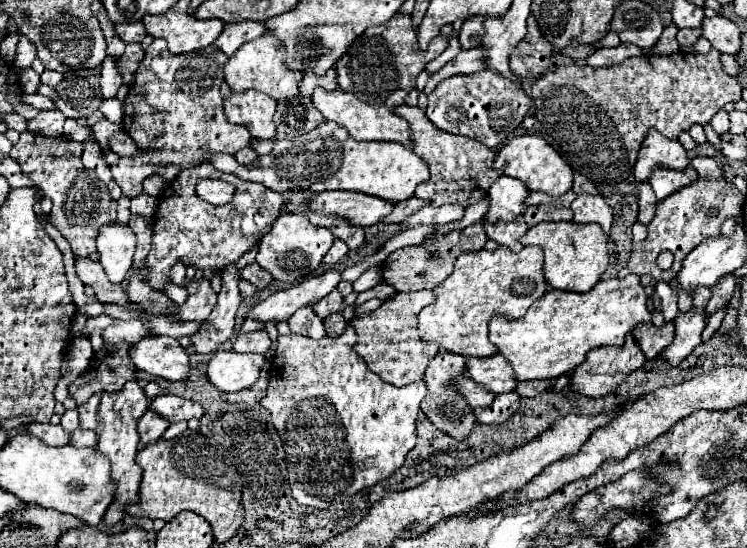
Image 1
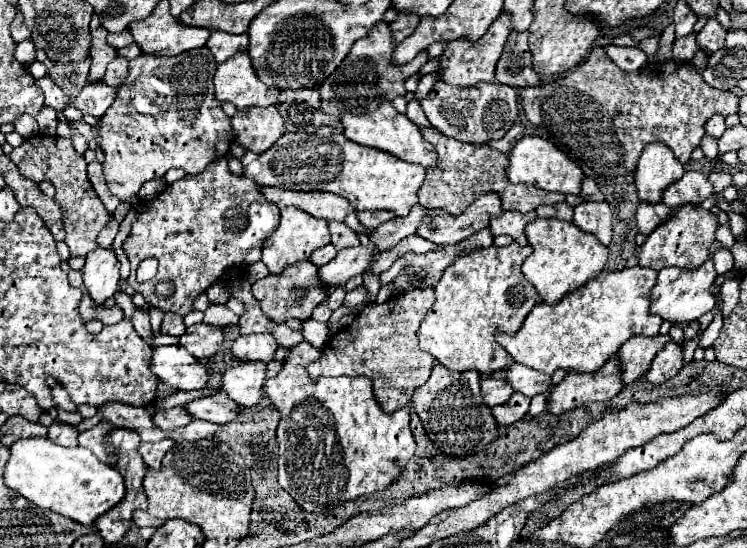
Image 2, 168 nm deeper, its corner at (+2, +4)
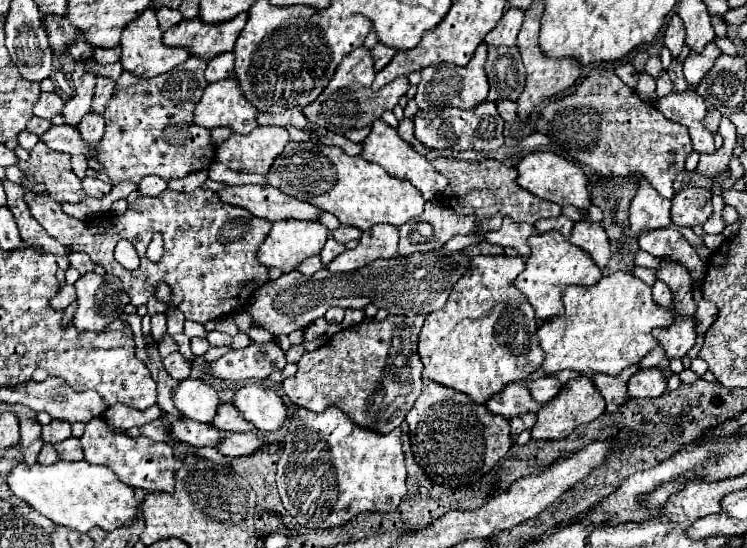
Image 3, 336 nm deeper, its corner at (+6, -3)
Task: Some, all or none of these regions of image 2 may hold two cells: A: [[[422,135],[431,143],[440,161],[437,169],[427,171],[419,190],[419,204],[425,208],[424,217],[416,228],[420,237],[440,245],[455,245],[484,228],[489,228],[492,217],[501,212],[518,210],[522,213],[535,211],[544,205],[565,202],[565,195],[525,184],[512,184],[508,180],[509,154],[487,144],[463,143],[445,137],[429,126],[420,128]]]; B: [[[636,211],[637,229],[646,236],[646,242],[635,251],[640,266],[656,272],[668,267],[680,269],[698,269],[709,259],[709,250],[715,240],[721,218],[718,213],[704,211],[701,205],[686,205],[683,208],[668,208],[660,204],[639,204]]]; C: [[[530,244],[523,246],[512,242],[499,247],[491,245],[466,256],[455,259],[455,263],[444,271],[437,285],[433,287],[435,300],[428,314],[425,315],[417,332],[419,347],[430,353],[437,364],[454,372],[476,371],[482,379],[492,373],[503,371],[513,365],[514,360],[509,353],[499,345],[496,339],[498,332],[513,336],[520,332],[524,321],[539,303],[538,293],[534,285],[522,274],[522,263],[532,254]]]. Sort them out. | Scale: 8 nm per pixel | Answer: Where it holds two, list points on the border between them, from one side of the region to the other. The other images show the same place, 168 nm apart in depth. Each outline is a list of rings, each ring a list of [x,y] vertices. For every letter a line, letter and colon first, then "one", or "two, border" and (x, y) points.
A: two, border (425, 208), (444, 208), (457, 215), (476, 198), (493, 192), (499, 198), (503, 211)
B: two, border (674, 210), (672, 216), (646, 236)
C: one

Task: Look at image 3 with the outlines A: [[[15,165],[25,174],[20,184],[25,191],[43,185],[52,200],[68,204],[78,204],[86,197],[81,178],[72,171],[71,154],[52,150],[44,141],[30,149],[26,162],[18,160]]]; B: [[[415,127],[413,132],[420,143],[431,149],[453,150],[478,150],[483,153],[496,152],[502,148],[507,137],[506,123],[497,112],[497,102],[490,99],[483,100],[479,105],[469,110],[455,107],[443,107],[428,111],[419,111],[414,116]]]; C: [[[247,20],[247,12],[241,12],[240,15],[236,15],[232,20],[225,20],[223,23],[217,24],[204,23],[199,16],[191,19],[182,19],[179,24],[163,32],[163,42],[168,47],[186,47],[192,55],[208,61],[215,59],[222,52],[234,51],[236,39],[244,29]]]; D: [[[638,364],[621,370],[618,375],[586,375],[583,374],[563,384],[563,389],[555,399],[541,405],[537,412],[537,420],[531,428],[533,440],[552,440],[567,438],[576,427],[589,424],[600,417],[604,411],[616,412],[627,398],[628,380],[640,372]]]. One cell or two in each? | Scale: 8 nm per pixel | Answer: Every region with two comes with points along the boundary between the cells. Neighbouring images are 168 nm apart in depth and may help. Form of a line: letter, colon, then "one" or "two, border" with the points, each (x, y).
A: one
B: one
C: one
D: two, border (592, 375), (592, 382), (603, 398), (605, 410)

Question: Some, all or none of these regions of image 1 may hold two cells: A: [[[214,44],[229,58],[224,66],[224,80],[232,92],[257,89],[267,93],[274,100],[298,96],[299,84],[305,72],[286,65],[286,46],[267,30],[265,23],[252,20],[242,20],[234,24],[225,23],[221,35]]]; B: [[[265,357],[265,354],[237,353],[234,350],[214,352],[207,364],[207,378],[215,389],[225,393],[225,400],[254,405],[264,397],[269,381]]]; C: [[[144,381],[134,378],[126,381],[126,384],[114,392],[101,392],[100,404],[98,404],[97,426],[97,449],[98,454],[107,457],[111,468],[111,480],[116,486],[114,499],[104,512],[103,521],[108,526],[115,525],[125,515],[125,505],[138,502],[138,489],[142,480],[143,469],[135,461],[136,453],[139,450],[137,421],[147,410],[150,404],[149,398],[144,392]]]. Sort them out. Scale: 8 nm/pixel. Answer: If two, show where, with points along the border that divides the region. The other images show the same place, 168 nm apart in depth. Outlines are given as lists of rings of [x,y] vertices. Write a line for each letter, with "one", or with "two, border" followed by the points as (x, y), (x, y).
A: two, border (267, 30), (260, 36), (248, 40), (229, 58)
B: two, border (265, 369), (258, 374), (258, 378), (250, 386), (225, 394)
C: one

